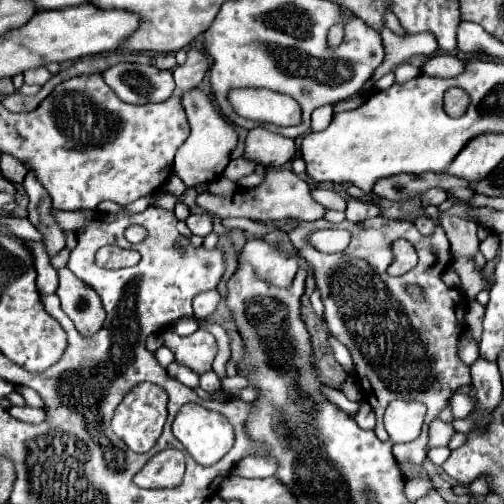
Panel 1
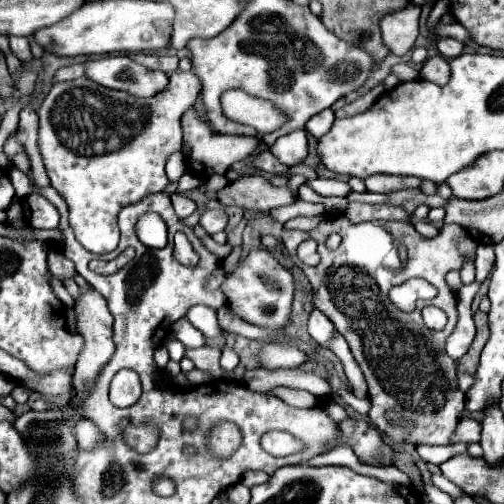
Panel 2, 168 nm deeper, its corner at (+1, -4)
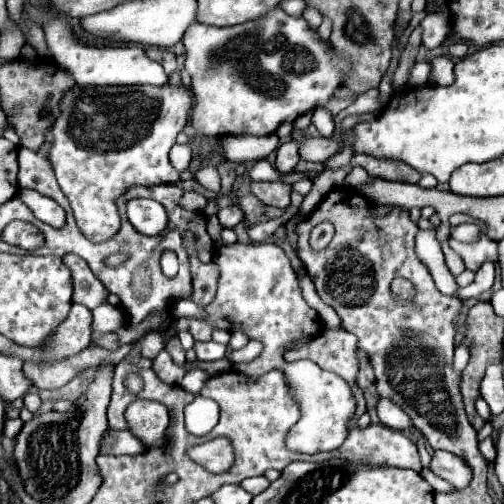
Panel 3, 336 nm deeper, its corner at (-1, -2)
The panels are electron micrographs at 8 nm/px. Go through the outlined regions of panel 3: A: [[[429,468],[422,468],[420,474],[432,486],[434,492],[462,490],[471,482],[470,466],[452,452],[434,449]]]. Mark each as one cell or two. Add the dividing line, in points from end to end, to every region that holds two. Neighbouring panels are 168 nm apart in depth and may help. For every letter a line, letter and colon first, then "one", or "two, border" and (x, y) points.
A: two, border (428, 469), (447, 481), (454, 488)

